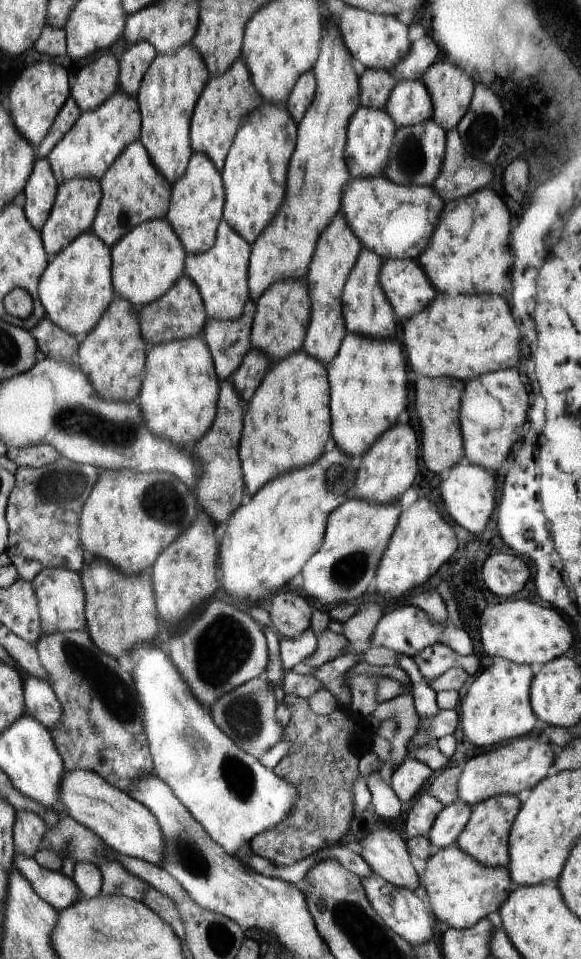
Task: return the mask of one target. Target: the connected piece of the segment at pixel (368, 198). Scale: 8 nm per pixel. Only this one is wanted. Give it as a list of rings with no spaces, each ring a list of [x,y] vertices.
[[[384,176],[351,178],[343,190],[341,212],[363,248],[375,252],[382,260],[416,260],[430,242],[432,230],[438,224],[442,200],[432,186],[406,186],[393,183]]]

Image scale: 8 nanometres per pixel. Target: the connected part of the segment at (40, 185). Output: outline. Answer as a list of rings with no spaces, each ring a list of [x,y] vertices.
[[[47,158],[37,160],[35,172],[24,191],[24,207],[26,218],[30,224],[40,232],[44,226],[50,210],[52,210],[59,181],[56,180],[51,162]]]

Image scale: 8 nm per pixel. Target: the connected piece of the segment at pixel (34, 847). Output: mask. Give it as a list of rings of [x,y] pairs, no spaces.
[[[18,811],[14,828],[14,848],[20,853],[33,857],[42,843],[48,829],[45,820],[32,811]]]

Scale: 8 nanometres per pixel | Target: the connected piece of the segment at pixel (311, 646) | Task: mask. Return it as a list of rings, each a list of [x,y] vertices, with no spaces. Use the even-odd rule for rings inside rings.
[[[311,628],[304,631],[298,639],[281,638],[279,647],[283,672],[287,673],[293,670],[296,664],[312,658],[318,650],[317,646],[318,638]]]

